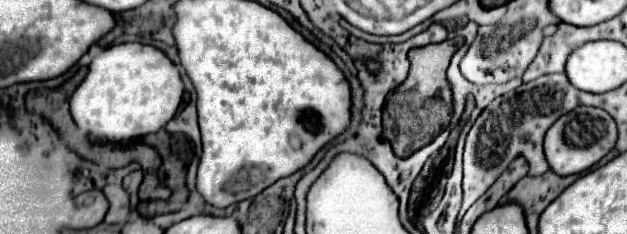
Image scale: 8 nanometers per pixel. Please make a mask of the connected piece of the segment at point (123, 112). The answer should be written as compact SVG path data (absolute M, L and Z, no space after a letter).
M124 42L110 46L90 64L86 80L70 98L74 122L88 134L108 140L130 140L154 134L176 114L184 94L184 82L172 60L158 48Z

